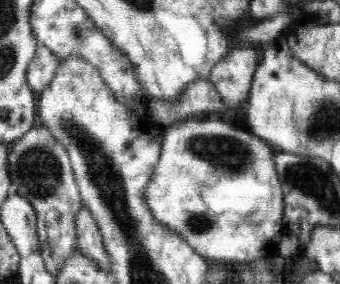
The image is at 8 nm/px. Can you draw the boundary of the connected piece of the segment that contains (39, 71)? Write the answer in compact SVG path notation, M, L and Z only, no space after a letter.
M39 45L27 69L27 84L34 92L42 92L50 84L52 77L55 75L59 58L51 52L51 49Z

